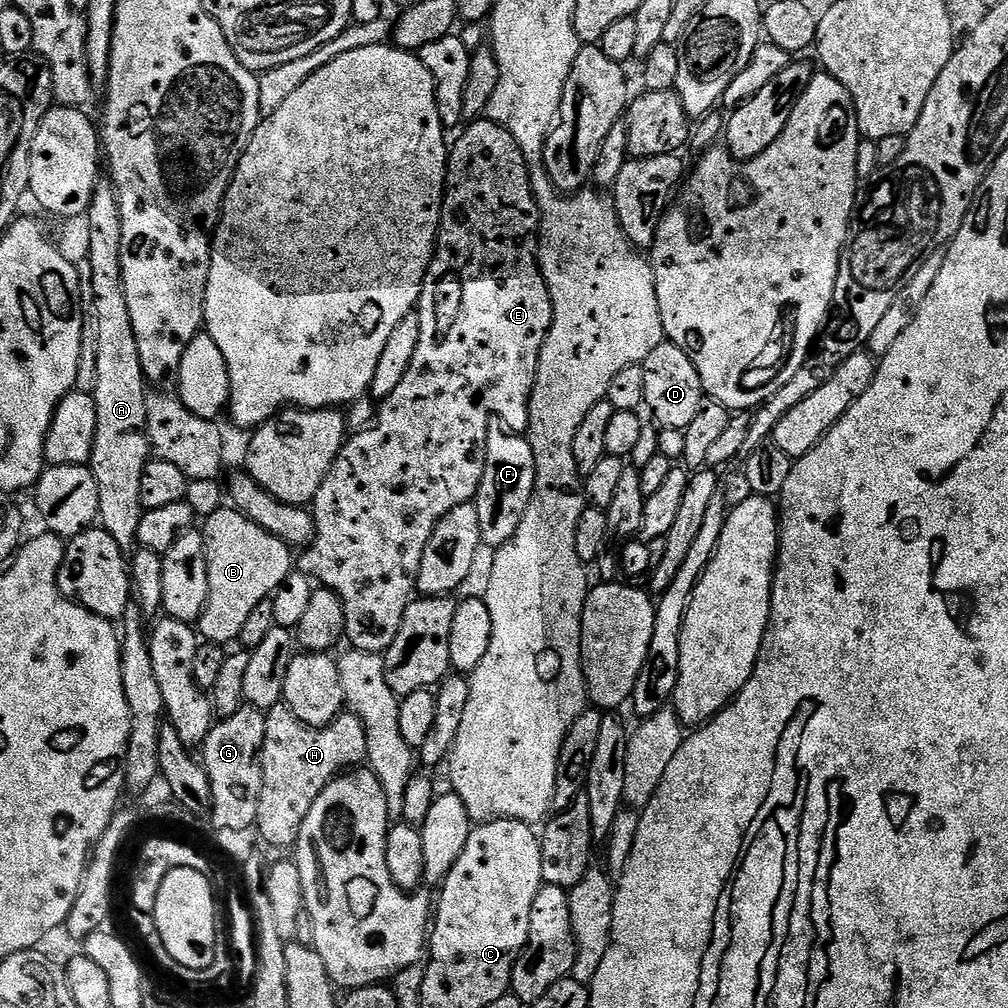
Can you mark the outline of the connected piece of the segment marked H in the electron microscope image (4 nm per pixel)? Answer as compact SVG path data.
M281 702L266 712L266 738L264 749L260 755L262 762L262 794L258 802L258 814L254 825L255 831L260 831L260 836L268 844L276 848L288 848L300 839L302 822L306 822L306 814L310 814L310 806L326 790L331 780L335 780L338 774L343 774L357 766L363 765L367 757L367 734L362 718L351 710L345 710L324 728L311 728L303 724L287 704Z

